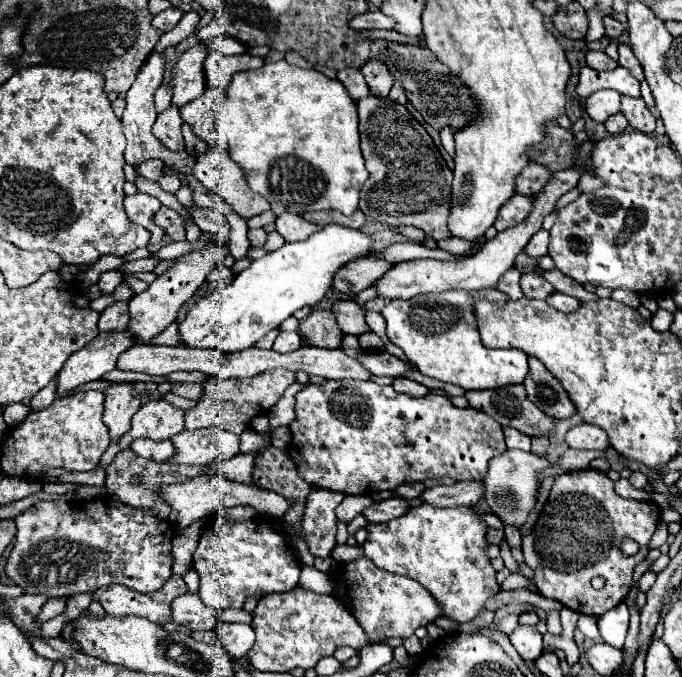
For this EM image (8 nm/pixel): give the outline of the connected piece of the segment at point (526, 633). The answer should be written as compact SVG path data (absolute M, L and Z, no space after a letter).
M517 626L509 640L523 660L537 660L543 654L543 640L535 626Z

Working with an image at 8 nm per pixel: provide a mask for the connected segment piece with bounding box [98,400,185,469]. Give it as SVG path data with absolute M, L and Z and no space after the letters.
M165 400L147 402L139 408L133 416L131 430L117 442L111 442L103 453L98 467L105 469L119 450L129 448L135 438L149 438L149 440L167 440L183 430L183 410L173 408Z

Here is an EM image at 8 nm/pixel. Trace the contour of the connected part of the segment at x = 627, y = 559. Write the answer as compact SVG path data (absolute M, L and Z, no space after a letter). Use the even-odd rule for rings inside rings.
M587 468L587 470L575 470L575 472L565 472L561 476L555 476L551 494L535 526L527 534L523 534L523 558L525 564L535 572L533 582L539 594L559 600L563 606L587 616L601 616L607 610L615 608L621 600L625 600L625 596L631 590L633 568L647 556L649 538L653 536L659 518L661 518L661 510L657 504L621 498L615 492L613 482L607 478L605 472ZM623 536L629 536L639 542L641 550L635 556L623 556L619 552L619 542ZM595 576L603 576L607 580L601 590L595 590L591 586L591 578Z

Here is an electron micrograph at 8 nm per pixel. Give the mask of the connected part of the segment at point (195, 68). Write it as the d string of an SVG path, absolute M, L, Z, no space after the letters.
M203 42L189 48L173 68L173 104L183 106L205 92L205 56L207 46Z

